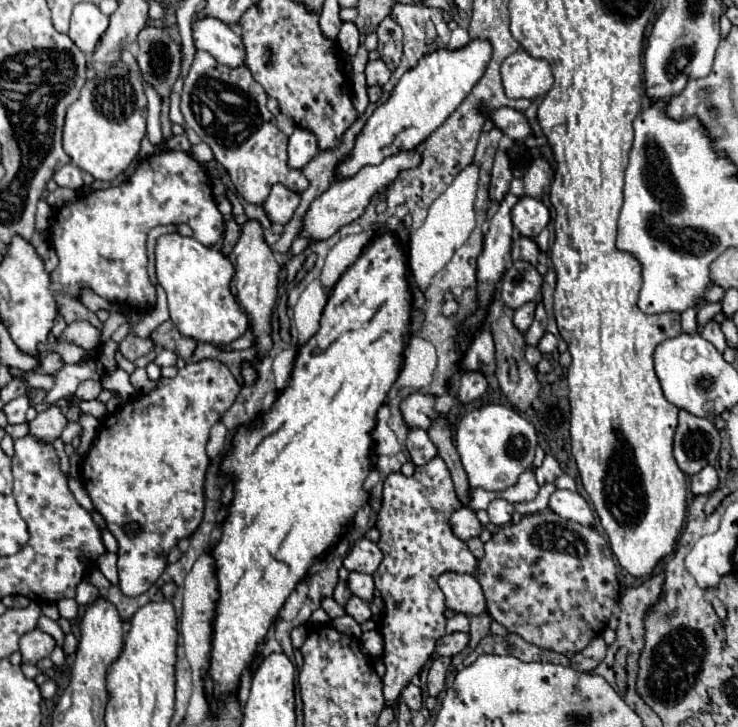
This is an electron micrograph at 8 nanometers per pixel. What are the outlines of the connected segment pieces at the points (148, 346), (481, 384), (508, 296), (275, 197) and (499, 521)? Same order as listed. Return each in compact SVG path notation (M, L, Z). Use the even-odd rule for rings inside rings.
M126 336L122 342L120 342L120 352L126 360L134 362L138 356L144 356L148 354L150 350L154 350L154 344L150 338L138 338L138 336Z
M464 372L460 378L460 388L458 388L458 402L460 404L470 404L476 398L480 398L488 388L488 382L482 374L478 372Z
M516 260L510 270L504 272L500 282L500 298L506 306L518 308L524 302L538 300L544 278L526 260Z
M274 184L268 200L264 202L264 210L268 212L268 218L272 222L286 224L292 218L298 204L300 204L298 192L286 188L284 184Z
M496 498L488 504L488 510L490 514L490 522L494 526L504 526L512 520L512 514L514 514L514 506L508 502L508 500L502 500L502 498Z

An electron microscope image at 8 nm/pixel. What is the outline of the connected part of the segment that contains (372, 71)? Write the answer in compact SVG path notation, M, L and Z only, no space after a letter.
M382 60L368 62L368 66L366 66L366 82L368 82L368 86L374 86L374 84L384 86L388 82L390 74L392 72L386 68L386 64Z

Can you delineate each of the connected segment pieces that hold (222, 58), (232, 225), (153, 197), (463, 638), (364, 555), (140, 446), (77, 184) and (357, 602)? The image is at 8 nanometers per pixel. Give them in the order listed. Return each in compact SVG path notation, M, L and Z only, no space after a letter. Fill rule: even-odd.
M194 16L192 34L194 46L212 54L220 64L226 64L230 68L244 64L244 44L238 28L224 24L218 18Z
M234 218L226 220L226 232L224 232L224 244L222 244L222 254L224 256L230 254L230 250L234 248L234 244L238 240L238 236L240 236L240 226L236 224L236 220Z
M164 150L158 156L142 160L136 172L122 182L106 190L94 190L88 196L80 196L76 202L70 202L58 208L56 218L50 228L50 242L60 258L58 266L52 270L50 280L62 286L62 292L78 298L82 288L90 288L94 294L106 298L108 302L130 304L134 308L146 310L156 304L156 290L148 278L148 252L146 236L150 228L160 224L188 224L194 230L194 238L204 246L214 246L224 232L224 218L216 206L212 194L212 182L208 172L200 162L196 162L188 152Z
M468 632L448 634L448 636L438 640L436 654L440 654L440 656L456 656L458 652L462 652L468 646L468 642L470 642L470 634Z
M362 538L352 546L348 556L344 558L344 568L348 568L350 572L374 574L380 562L382 562L382 550L374 542Z
M220 360L188 362L178 370L174 378L160 378L158 386L130 402L118 412L104 418L100 434L88 454L82 458L82 484L94 504L104 516L108 530L118 540L118 576L120 590L126 596L140 596L146 592L166 568L166 556L178 540L188 538L202 522L204 512L204 474L210 464L206 454L206 442L210 428L222 418L226 408L236 400L240 384L232 376L226 364ZM126 522L142 524L142 532L126 536L122 526Z
M74 164L62 166L58 172L54 172L52 178L58 186L66 186L66 188L74 188L74 190L82 188L82 170Z
M352 596L352 598L348 600L346 612L348 612L356 622L366 622L366 620L370 620L370 616L372 616L368 602L362 600L362 598L358 598L358 596Z

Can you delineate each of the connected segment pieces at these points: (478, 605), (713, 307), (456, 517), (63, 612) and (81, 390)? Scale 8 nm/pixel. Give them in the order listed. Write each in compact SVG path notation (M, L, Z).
M444 572L438 578L438 586L444 592L448 610L462 612L466 616L478 616L486 612L482 588L472 574Z
M716 302L716 304L704 304L700 310L698 310L698 324L705 325L716 312L722 310L722 302Z
M462 506L460 510L456 510L450 518L450 526L452 532L460 538L460 540L470 540L474 536L478 536L482 532L482 524L478 522L474 510Z
M60 600L58 602L58 610L60 610L60 616L68 618L68 620L72 620L72 618L78 616L78 604L76 604L76 600Z
M84 380L84 382L80 382L80 386L76 390L76 396L84 398L84 400L90 400L90 398L98 398L100 392L102 392L102 382L100 380Z

